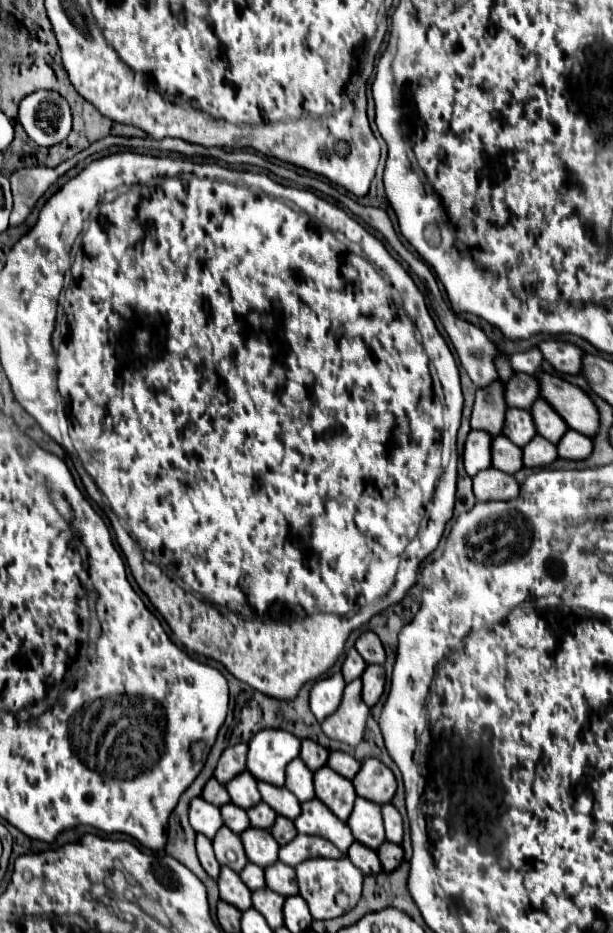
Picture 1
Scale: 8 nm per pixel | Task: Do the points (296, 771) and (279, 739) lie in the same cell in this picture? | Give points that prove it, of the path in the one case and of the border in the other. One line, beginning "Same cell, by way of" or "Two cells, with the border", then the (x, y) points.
Two cells, with the border (284, 787), (286, 782), (287, 766), (295, 758), (299, 757)

